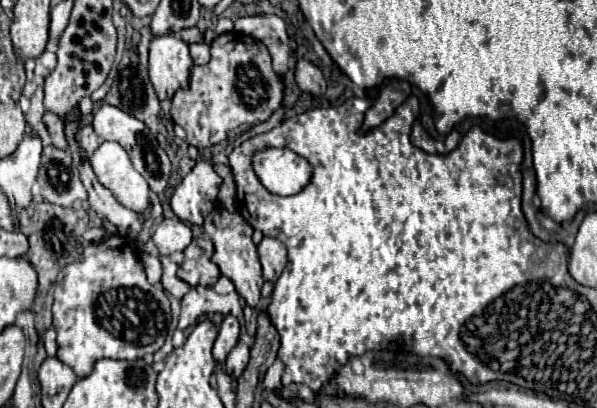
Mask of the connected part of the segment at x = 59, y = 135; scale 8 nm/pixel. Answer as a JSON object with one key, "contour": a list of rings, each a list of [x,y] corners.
{"contour":[[[45,113],[43,121],[45,121],[45,125],[47,125],[47,129],[49,129],[51,137],[53,137],[53,145],[59,147],[59,149],[67,149],[69,143],[65,139],[65,123],[63,123],[63,119],[59,115],[55,115],[55,113]]]}

